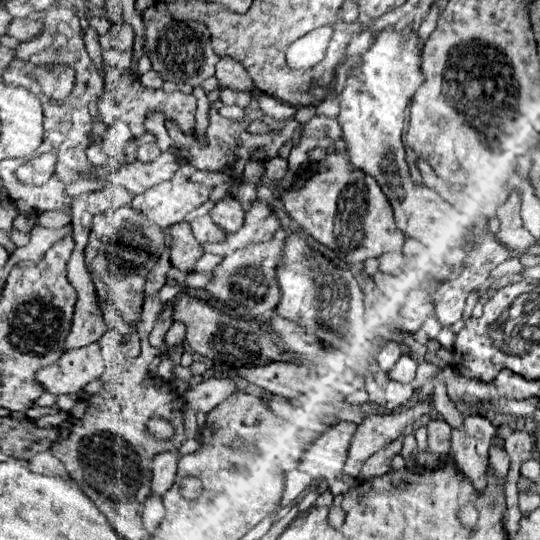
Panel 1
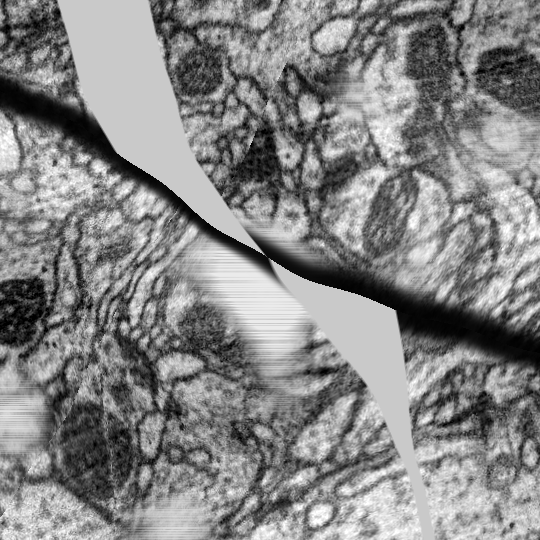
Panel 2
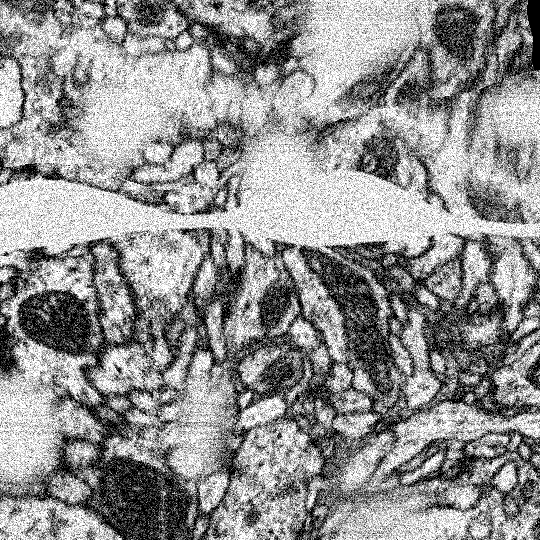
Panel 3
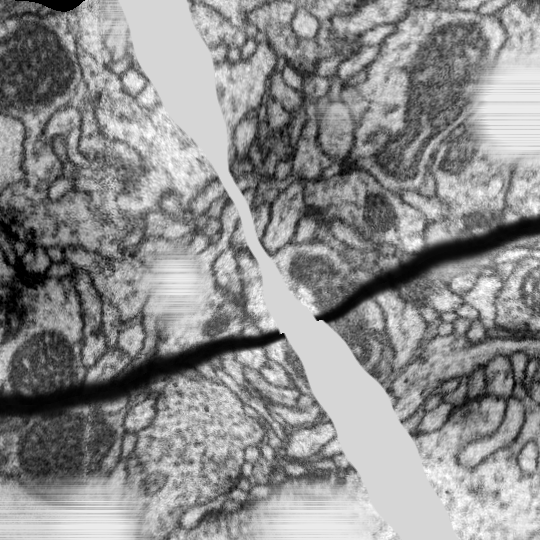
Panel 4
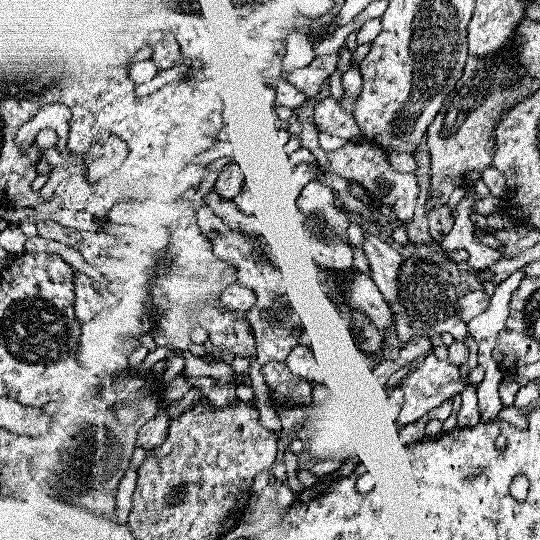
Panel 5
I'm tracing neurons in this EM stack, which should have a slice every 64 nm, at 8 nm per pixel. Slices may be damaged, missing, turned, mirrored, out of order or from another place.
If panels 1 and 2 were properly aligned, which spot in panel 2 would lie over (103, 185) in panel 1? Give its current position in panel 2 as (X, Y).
(96, 187)

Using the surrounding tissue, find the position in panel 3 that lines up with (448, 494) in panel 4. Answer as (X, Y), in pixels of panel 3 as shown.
(449, 531)

